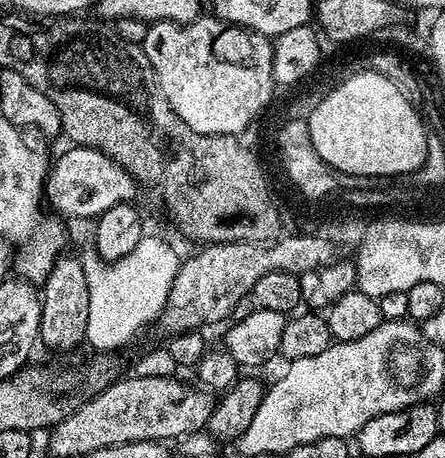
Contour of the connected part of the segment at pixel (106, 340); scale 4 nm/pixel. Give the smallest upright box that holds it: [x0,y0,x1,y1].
[83,236,182,352]

